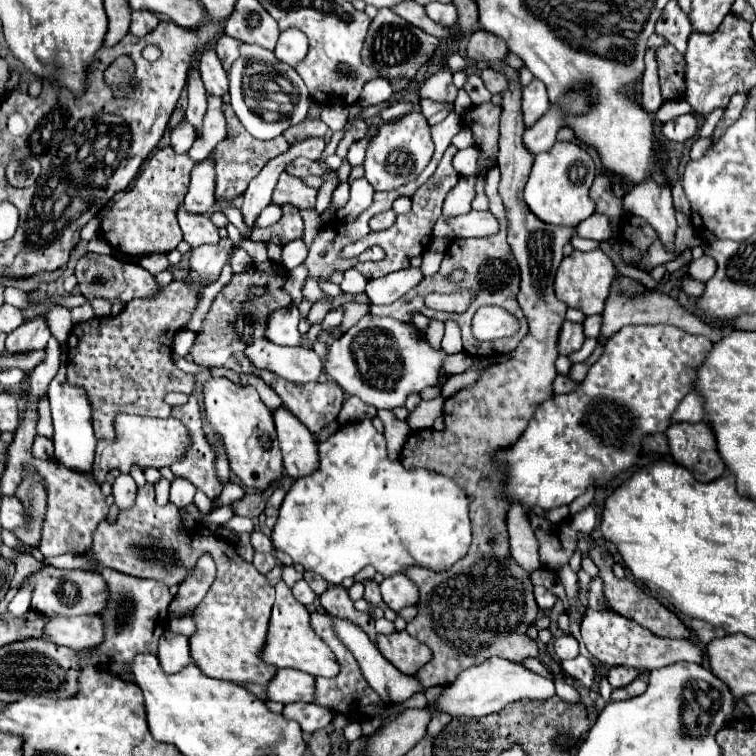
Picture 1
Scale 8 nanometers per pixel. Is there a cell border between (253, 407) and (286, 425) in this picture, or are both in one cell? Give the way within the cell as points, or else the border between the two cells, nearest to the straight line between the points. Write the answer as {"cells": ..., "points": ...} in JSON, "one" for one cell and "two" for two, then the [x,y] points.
{"cells":"two","points":[[272,411],[279,446],[282,452],[284,475]]}

